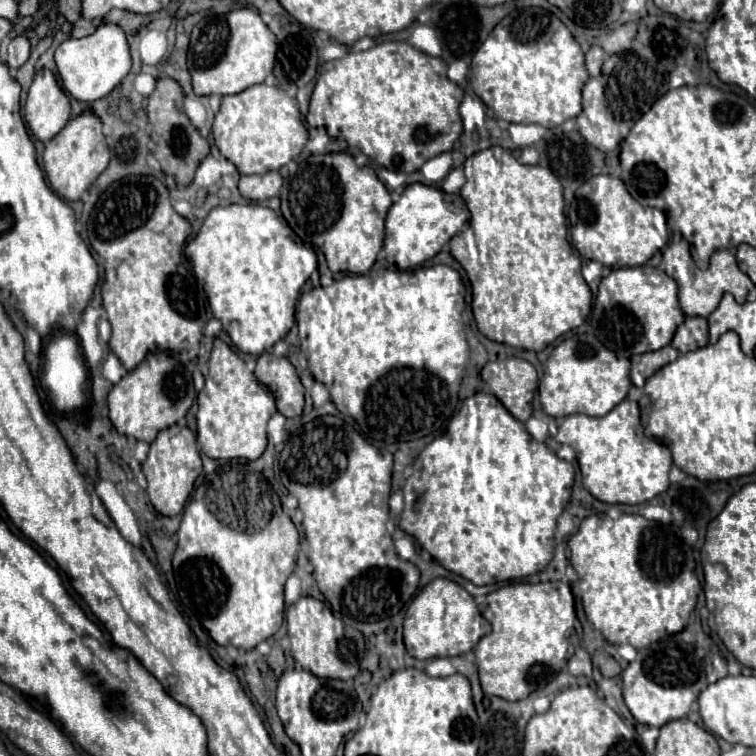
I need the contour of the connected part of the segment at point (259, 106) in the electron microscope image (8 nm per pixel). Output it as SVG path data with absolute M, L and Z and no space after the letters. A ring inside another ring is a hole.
M266 83L248 87L238 95L224 95L212 125L212 135L220 153L232 161L242 175L280 169L300 155L308 141L308 131L300 121L298 101L288 97L280 87Z

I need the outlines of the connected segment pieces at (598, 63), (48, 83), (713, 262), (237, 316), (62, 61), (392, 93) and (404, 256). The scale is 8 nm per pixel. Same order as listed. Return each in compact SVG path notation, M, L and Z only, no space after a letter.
M590 47L590 51L586 53L586 69L588 69L588 73L594 77L594 75L600 75L600 67L602 67L602 63L604 63L604 57L606 57L606 53L604 53L604 49L602 47Z
M50 69L36 71L23 114L30 134L40 141L50 141L68 123L70 101Z
M684 239L678 243L670 243L664 249L664 271L666 271L666 275L674 277L674 281L678 283L678 299L680 299L680 307L686 315L708 317L718 307L724 293L732 293L738 303L744 303L746 295L752 287L750 277L738 269L736 257L728 249L716 251L710 259L710 267L706 271L702 271L692 261L690 251L688 251L688 241L684 241Z
M252 203L214 207L204 219L198 235L186 243L184 255L190 259L195 277L200 279L206 291L212 313L226 329L232 343L242 353L255 356L270 351L272 345L290 331L294 325L294 305L300 297L300 289L318 265L314 249L306 247L276 211Z
M100 21L94 33L82 39L74 39L74 37L64 39L58 45L54 58L66 91L70 91L70 95L76 97L78 101L96 101L106 97L128 75L132 65L128 41L122 27L106 21Z
M384 41L384 43L378 43L374 45L372 49L368 51L360 51L360 53L348 53L344 59L334 59L334 61L326 61L322 67L320 67L320 73L318 73L318 81L316 81L316 87L312 91L312 97L310 97L310 105L318 103L322 107L322 113L324 113L324 127L328 131L330 137L338 135L338 137L344 137L348 147L350 149L358 149L362 151L364 155L368 155L372 161L376 161L378 165L390 169L390 171L402 171L402 173L414 173L418 171L428 159L444 153L444 151L450 151L456 143L456 139L460 137L462 133L462 119L460 119L460 113L458 113L458 107L460 107L460 101L462 101L462 89L452 83L448 77L446 77L446 63L442 59L438 59L438 65L434 67L432 65L434 59L418 49L414 49L410 43L406 41Z
M412 183L404 189L400 199L390 207L386 215L386 257L402 271L414 269L420 263L432 259L458 231L468 225L468 221L470 211L458 193L444 193L430 185Z

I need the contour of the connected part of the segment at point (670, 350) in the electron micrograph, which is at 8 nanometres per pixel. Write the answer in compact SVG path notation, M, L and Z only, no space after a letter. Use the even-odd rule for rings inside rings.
M666 345L666 347L658 349L658 351L633 355L630 359L630 378L633 385L642 388L645 385L646 379L650 375L654 375L654 371L664 367L666 363L672 363L676 357L678 357L678 351L672 345Z

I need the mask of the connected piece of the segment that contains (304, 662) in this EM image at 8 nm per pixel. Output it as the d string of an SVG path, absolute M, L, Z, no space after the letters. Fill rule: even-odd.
M300 597L296 603L286 607L286 627L288 627L288 637L292 641L292 657L296 663L300 663L304 669L318 677L328 677L328 679L352 679L360 671L358 659L344 661L338 655L338 637L336 637L336 619L339 616L332 615L326 603L314 599L314 597Z

